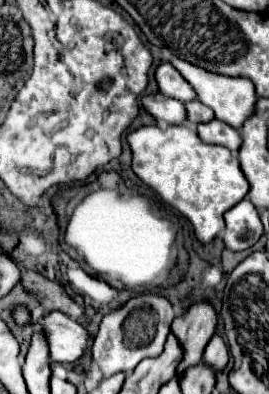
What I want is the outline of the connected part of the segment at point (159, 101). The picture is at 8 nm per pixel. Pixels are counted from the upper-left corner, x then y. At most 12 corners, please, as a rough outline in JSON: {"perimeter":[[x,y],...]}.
{"perimeter":[[162,93],[144,95],[140,103],[156,121],[180,125],[184,103]]}

